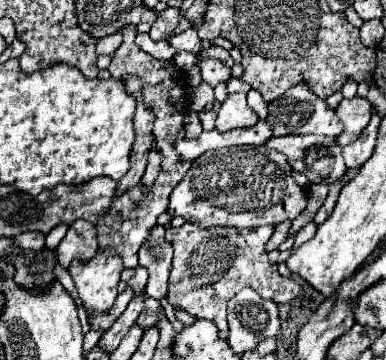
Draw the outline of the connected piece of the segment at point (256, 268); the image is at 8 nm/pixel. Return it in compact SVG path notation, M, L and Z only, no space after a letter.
M186 222L180 228L168 228L166 240L174 246L174 262L168 282L168 302L176 308L186 310L196 318L212 320L218 326L218 336L228 338L226 324L226 306L228 300L238 294L242 288L254 288L262 298L274 302L292 302L302 294L302 286L294 278L284 278L278 272L276 264L268 262L266 242L274 234L272 226L260 226L252 230L240 228L208 228L202 230L192 222Z

